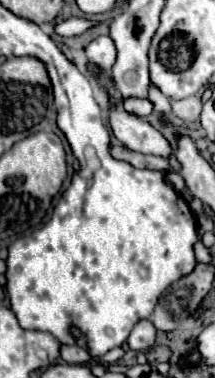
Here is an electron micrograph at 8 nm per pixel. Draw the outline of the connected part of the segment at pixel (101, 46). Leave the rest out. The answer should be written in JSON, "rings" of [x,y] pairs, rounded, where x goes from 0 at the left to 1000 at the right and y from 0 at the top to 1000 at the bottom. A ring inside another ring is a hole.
{"rings":[[[451,95],[442,106],[423,106],[414,122],[395,127],[395,143],[405,143],[414,164],[460,175],[488,196],[535,169],[535,116],[507,95]]]}

